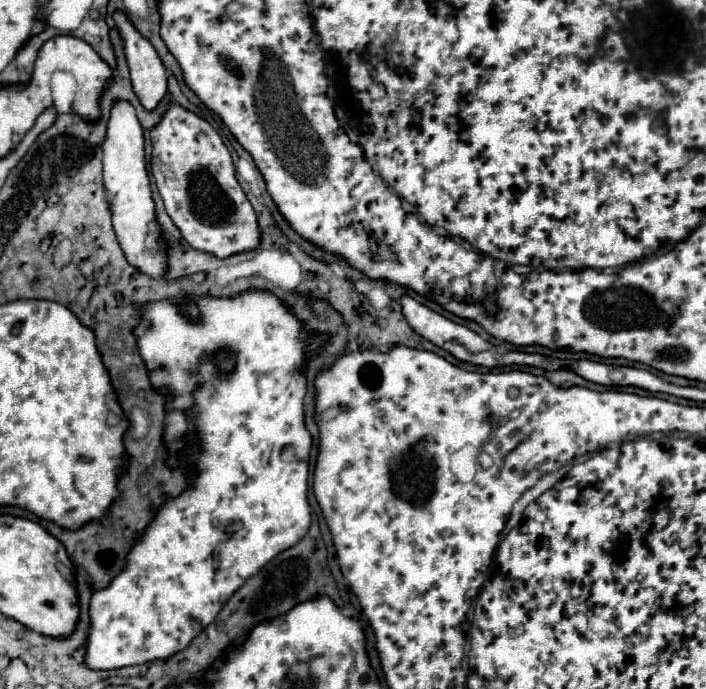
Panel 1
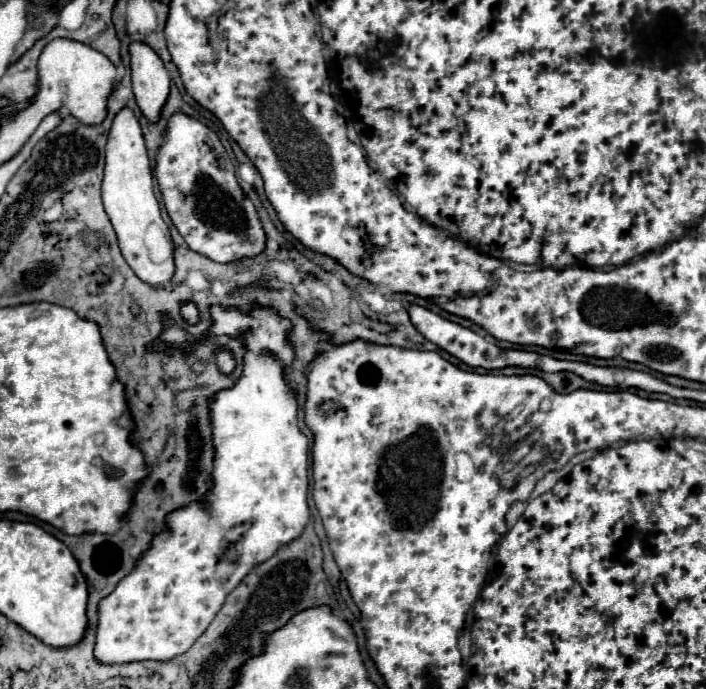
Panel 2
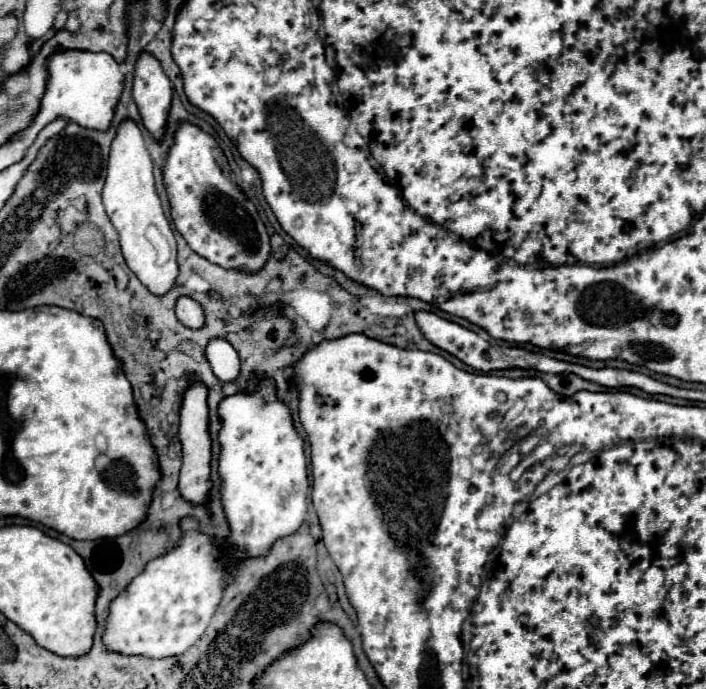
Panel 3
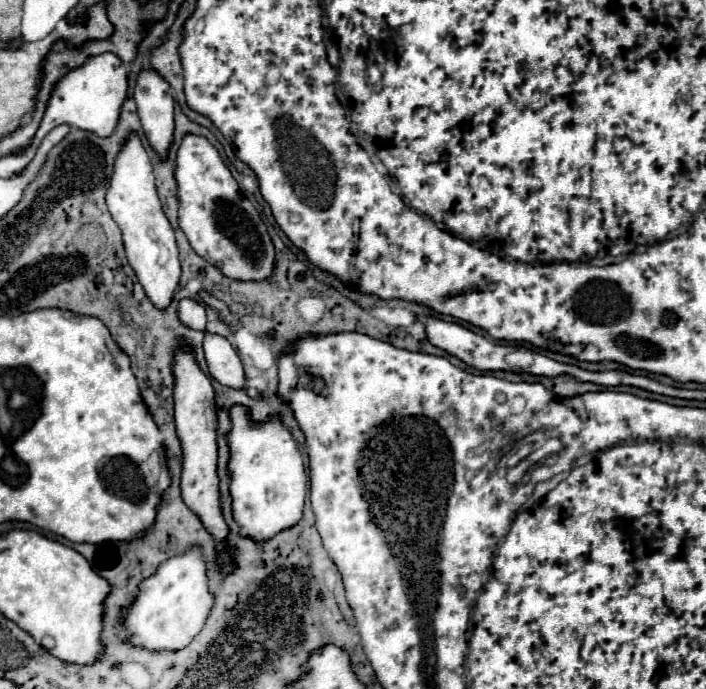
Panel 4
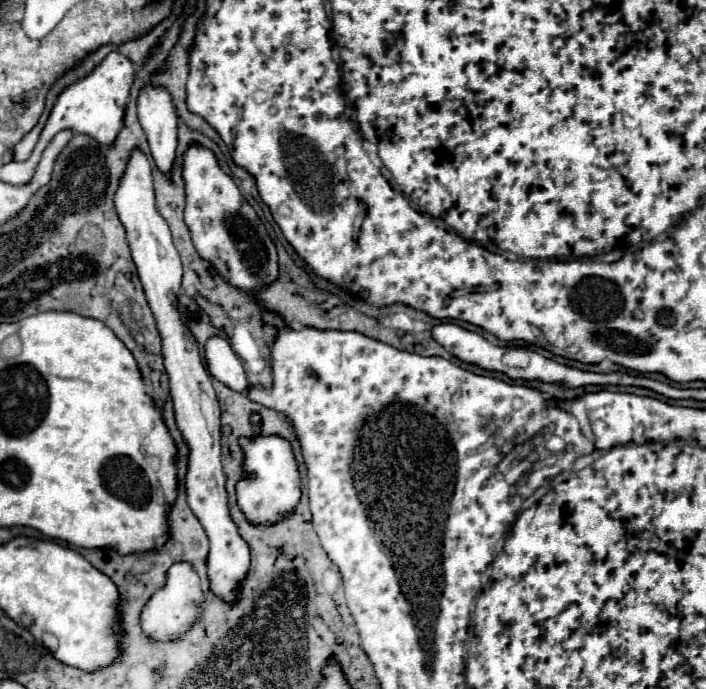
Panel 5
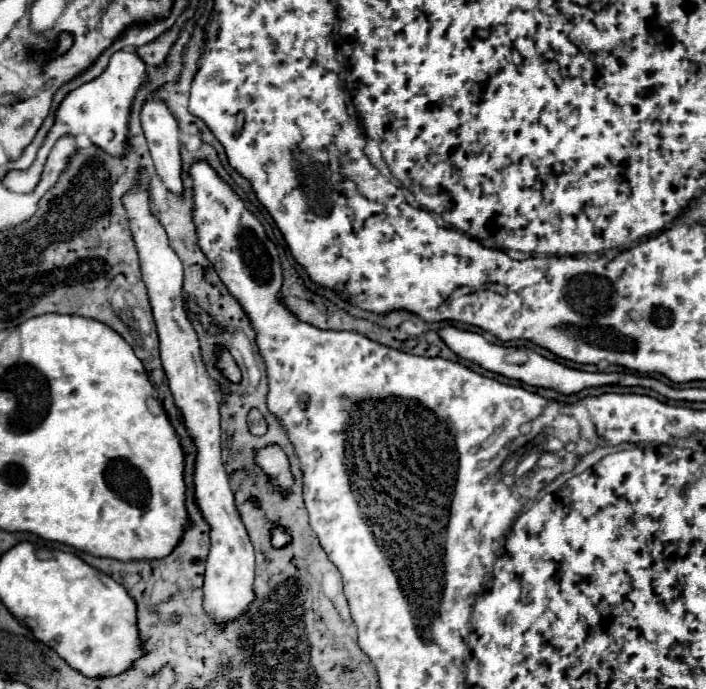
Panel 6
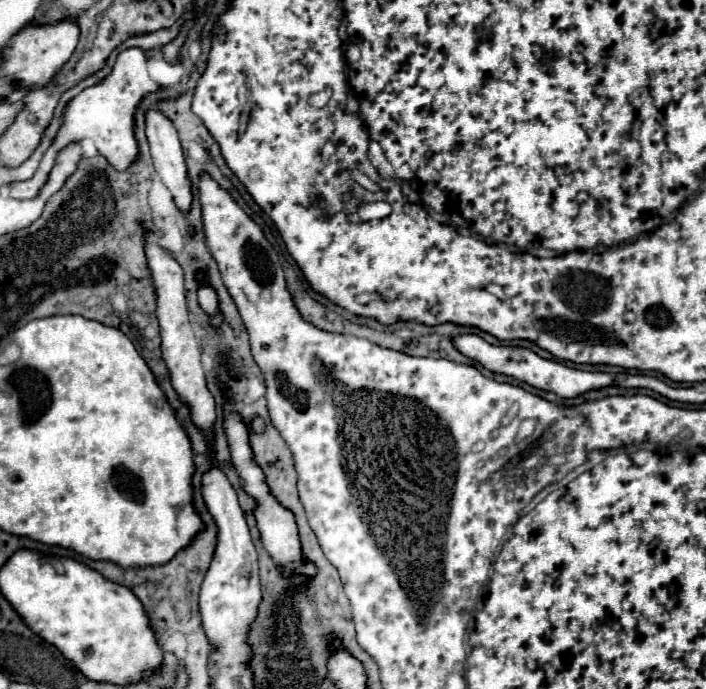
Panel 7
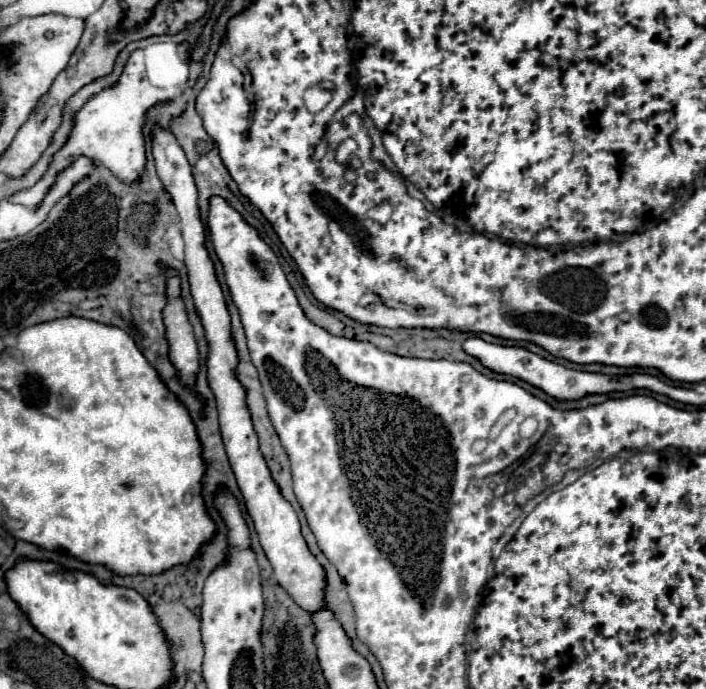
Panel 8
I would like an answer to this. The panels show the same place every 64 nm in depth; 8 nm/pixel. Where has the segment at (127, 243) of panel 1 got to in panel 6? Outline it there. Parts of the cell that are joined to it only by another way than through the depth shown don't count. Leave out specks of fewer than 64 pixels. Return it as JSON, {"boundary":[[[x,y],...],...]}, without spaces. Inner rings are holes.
{"boundary":[[[134,180],[122,196],[122,206],[130,224],[130,232],[136,244],[142,280],[148,290],[154,322],[160,336],[162,366],[170,382],[174,404],[180,412],[180,420],[186,426],[190,438],[196,444],[194,460],[194,502],[202,518],[210,526],[210,554],[206,560],[204,576],[204,608],[214,616],[216,622],[224,624],[242,616],[248,604],[254,600],[254,548],[248,540],[246,528],[234,508],[234,492],[228,484],[228,474],[220,458],[220,404],[218,394],[212,388],[212,380],[200,358],[200,342],[188,320],[182,296],[182,262],[172,250],[168,234],[160,220],[150,210],[150,194],[140,180]]]}

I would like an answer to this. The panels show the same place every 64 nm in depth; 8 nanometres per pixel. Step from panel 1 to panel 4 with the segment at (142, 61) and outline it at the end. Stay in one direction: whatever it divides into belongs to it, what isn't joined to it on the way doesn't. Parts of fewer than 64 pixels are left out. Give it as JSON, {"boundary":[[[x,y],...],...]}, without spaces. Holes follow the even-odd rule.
{"boundary":[[[142,70],[134,88],[138,116],[152,148],[166,156],[174,134],[174,96],[170,84],[156,70]]]}

